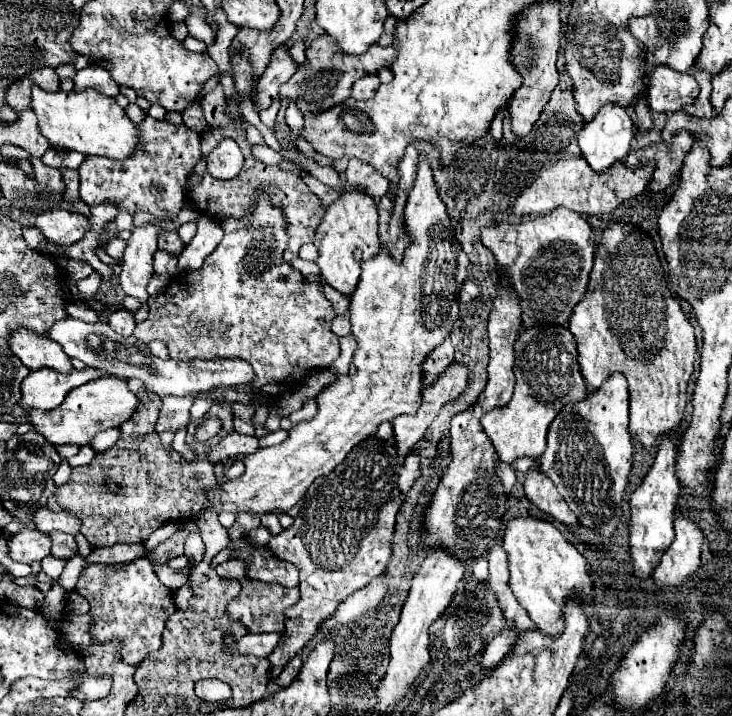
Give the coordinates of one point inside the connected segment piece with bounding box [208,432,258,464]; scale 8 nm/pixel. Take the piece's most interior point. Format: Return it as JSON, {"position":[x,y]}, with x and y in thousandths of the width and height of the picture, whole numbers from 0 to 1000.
{"position":[320,620]}

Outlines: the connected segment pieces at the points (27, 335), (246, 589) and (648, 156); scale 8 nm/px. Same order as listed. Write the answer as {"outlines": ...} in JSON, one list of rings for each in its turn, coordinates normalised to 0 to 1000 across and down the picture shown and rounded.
{"outlines":[[[[25,458],[14,469],[14,489],[30,503],[30,508],[41,517],[52,517],[57,511],[74,514],[79,520],[98,520],[101,511],[96,500],[85,492],[74,475],[66,469],[49,469],[49,464]]],[[[311,782],[309,785],[309,807],[325,807],[331,816],[331,824],[325,830],[325,838],[314,844],[311,860],[339,877],[339,883],[388,883],[388,852],[407,841],[410,827],[407,821],[388,821],[388,818],[369,818],[352,810],[339,810],[333,804],[333,788],[331,782]]],[[[926,184],[926,190],[921,190],[915,201],[899,198],[874,209],[863,209],[855,221],[855,229],[869,235],[874,229],[883,229],[885,223],[896,223],[896,237],[888,254],[888,265],[904,268],[913,257],[918,257],[921,243],[929,240],[932,223],[940,215],[945,198],[948,198],[948,190],[943,190],[943,184]]]]}

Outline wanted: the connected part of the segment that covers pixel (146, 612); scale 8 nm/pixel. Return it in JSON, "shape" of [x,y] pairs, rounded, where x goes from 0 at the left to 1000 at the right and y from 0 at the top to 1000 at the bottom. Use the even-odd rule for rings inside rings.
{"shape":[[[194,777],[178,788],[120,788],[104,816],[104,827],[123,841],[128,858],[126,891],[134,897],[164,891],[167,922],[175,927],[189,930],[205,911],[221,905],[221,883],[240,846],[232,821],[216,810],[205,779]]]}

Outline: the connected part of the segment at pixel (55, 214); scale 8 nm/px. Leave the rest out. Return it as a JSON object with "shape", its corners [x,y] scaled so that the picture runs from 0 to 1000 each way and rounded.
{"shape":[[[60,291],[57,299],[49,304],[52,321],[79,341],[98,341],[112,335],[115,327],[123,321],[123,302],[93,296],[77,291]]]}

